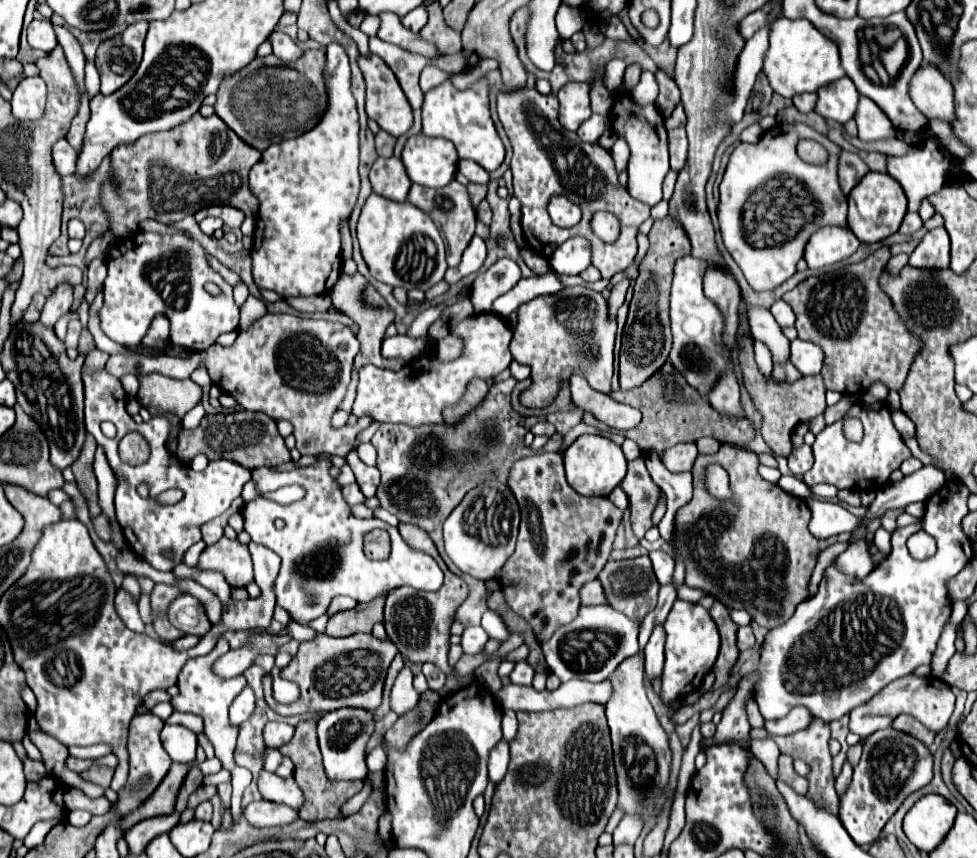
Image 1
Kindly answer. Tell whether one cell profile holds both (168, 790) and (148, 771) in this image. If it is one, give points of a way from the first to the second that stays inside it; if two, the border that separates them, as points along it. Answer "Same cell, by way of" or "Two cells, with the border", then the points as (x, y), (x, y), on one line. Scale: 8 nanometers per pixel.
Two cells, with the border (144, 805), (144, 802), (147, 802), (148, 798), (152, 797), (153, 791), (156, 791), (156, 788), (162, 783), (173, 763)

